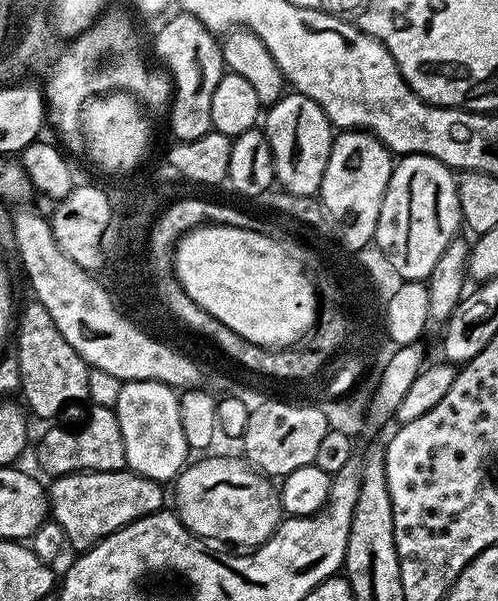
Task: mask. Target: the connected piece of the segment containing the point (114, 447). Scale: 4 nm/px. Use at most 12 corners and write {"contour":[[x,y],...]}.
{"contour":[[115,409],[81,430],[52,426],[36,446],[48,476],[125,469]]}

